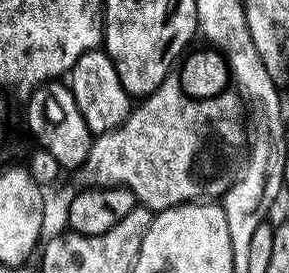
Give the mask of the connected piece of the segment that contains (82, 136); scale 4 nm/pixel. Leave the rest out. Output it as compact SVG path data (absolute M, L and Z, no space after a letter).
M62 80L44 81L42 85L30 90L27 101L27 129L36 137L38 148L49 151L57 159L60 170L77 171L89 155L93 135L77 111L77 99L73 99L70 84Z

